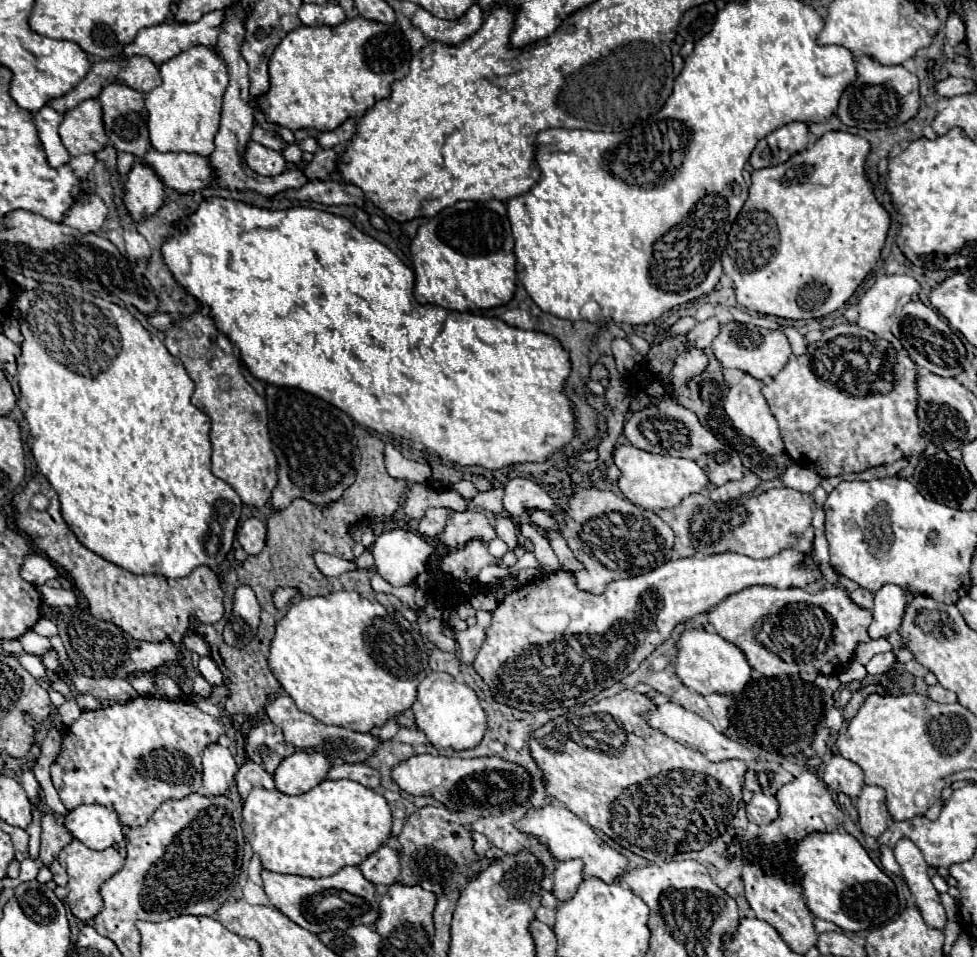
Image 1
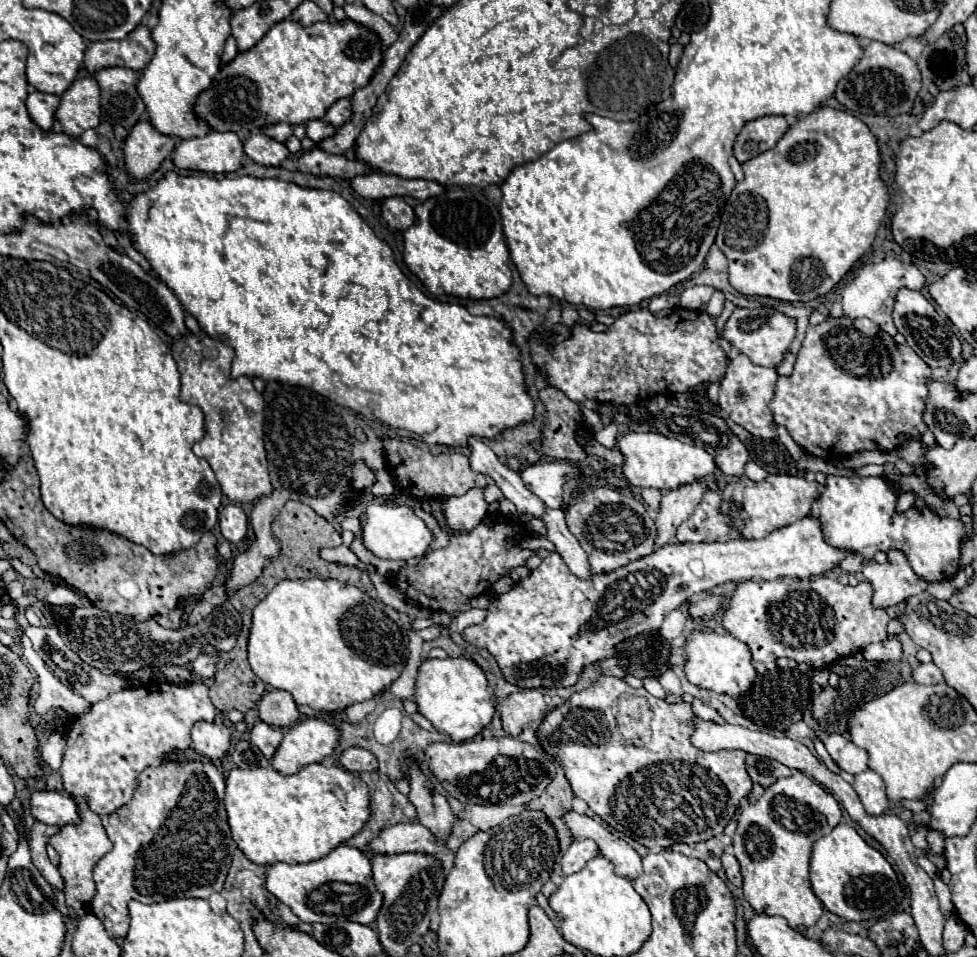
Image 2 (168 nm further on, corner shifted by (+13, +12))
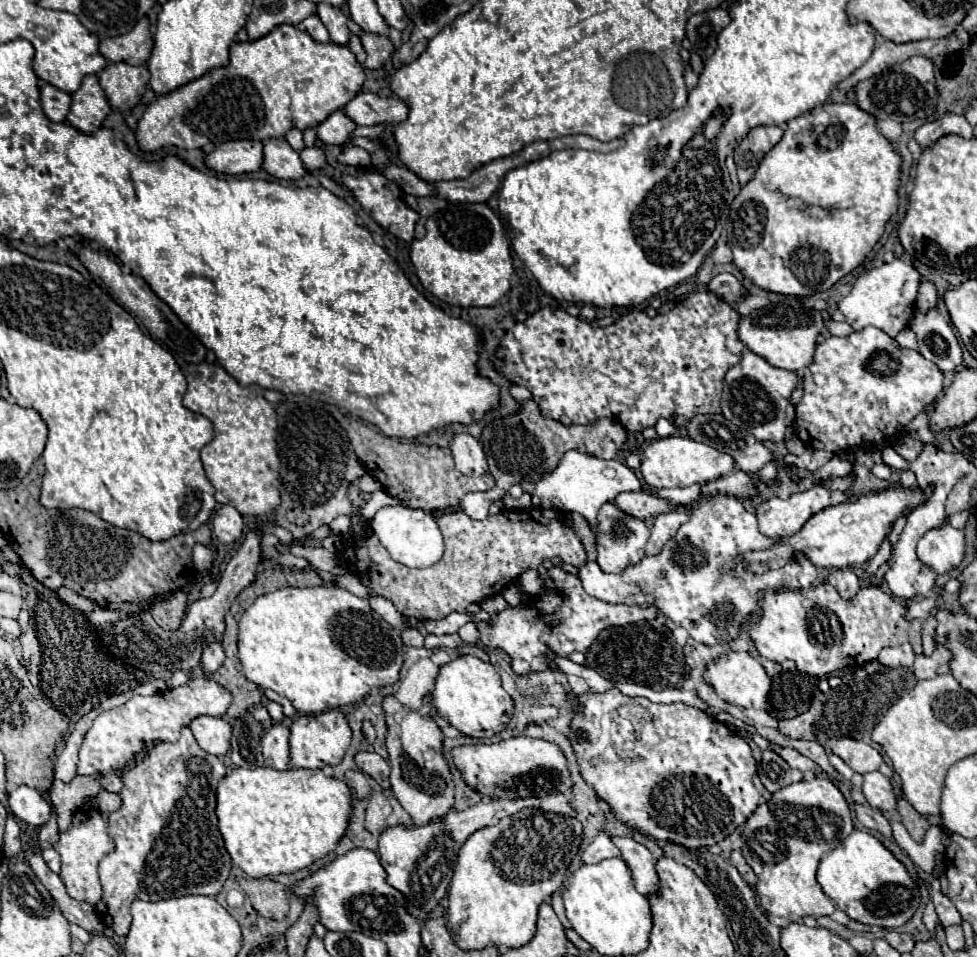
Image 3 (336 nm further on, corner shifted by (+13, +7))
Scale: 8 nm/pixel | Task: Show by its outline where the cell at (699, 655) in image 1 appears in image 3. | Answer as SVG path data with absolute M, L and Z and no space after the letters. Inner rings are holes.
M730 651L728 655L712 661L706 669L706 679L708 683L712 683L716 693L732 705L744 709L768 709L768 695L770 695L772 681L766 675L764 667L746 651Z

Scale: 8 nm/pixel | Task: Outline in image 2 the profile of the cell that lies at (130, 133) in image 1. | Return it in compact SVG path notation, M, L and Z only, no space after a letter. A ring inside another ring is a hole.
M102 68L94 74L100 86L100 106L104 122L130 130L144 112L144 102L136 92L138 74L128 68Z

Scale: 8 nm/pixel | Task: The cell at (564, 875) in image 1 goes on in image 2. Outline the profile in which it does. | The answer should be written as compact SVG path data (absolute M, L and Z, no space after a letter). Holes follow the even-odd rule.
M574 840L570 848L562 854L564 876L580 872L586 866L586 862L594 856L598 856L598 846L594 844L594 840Z

